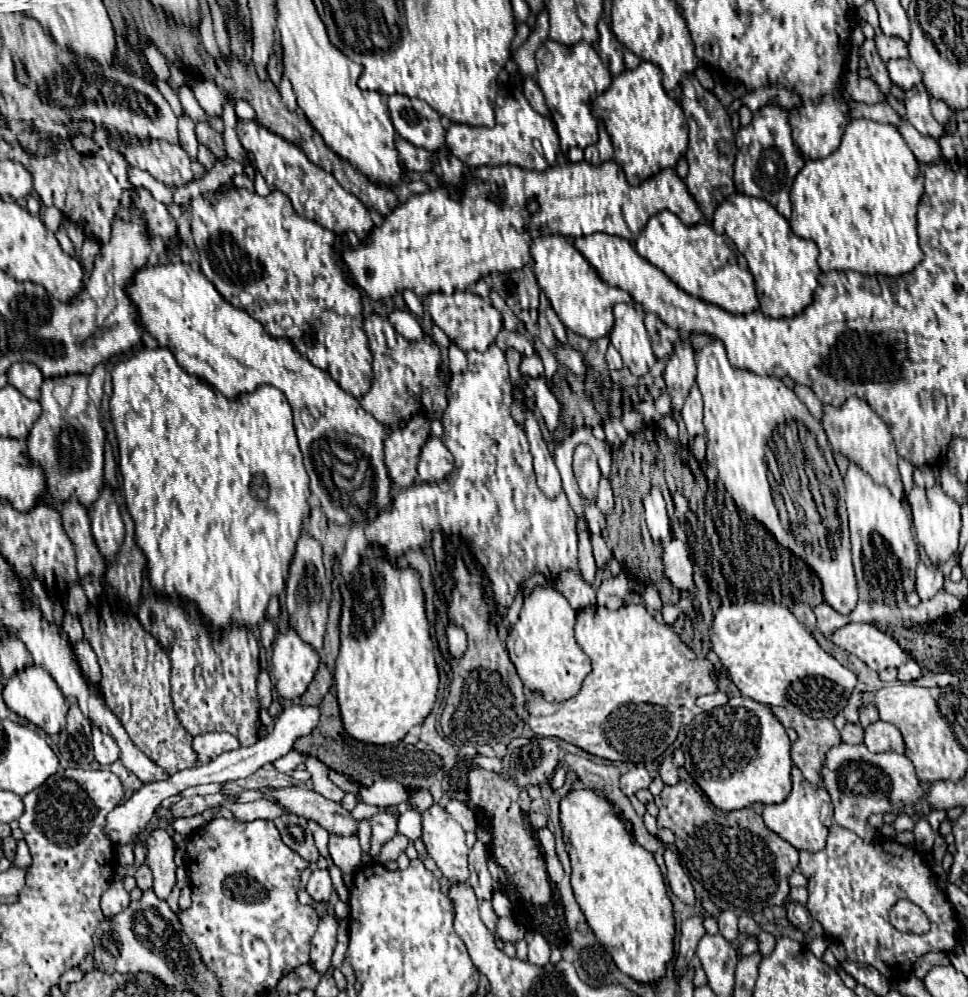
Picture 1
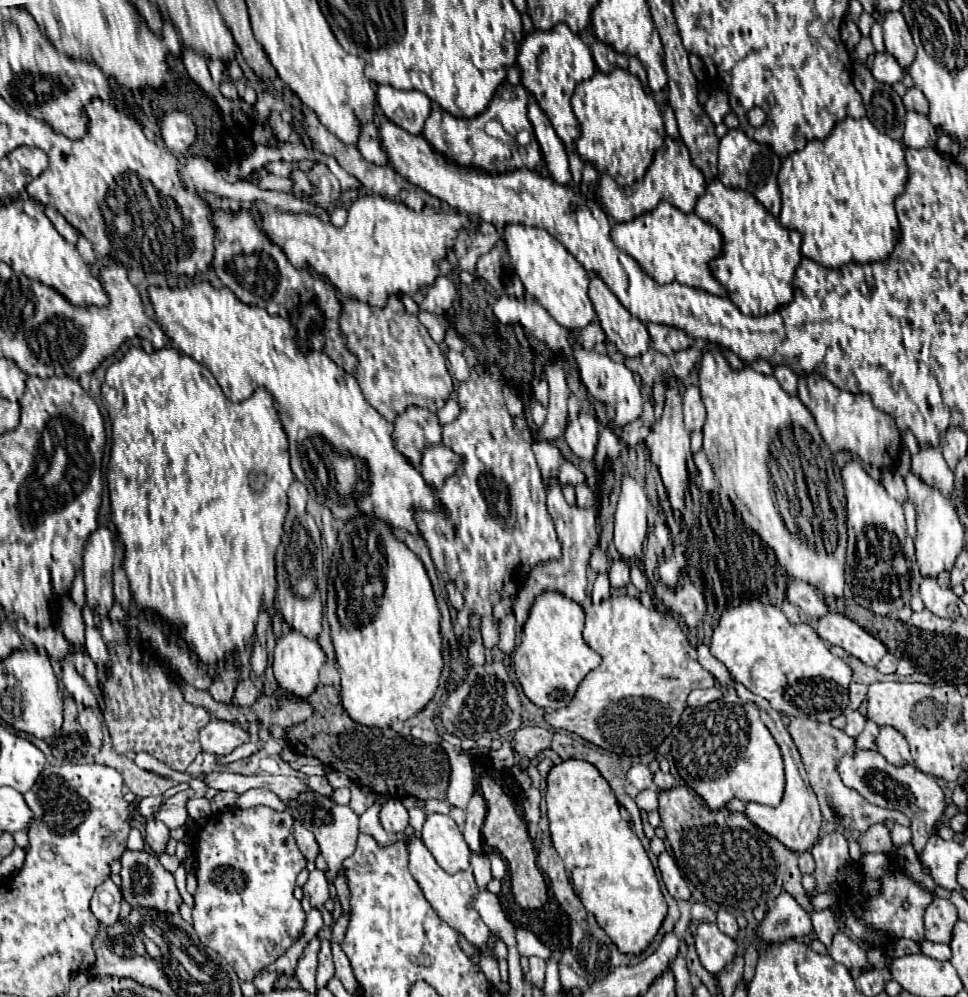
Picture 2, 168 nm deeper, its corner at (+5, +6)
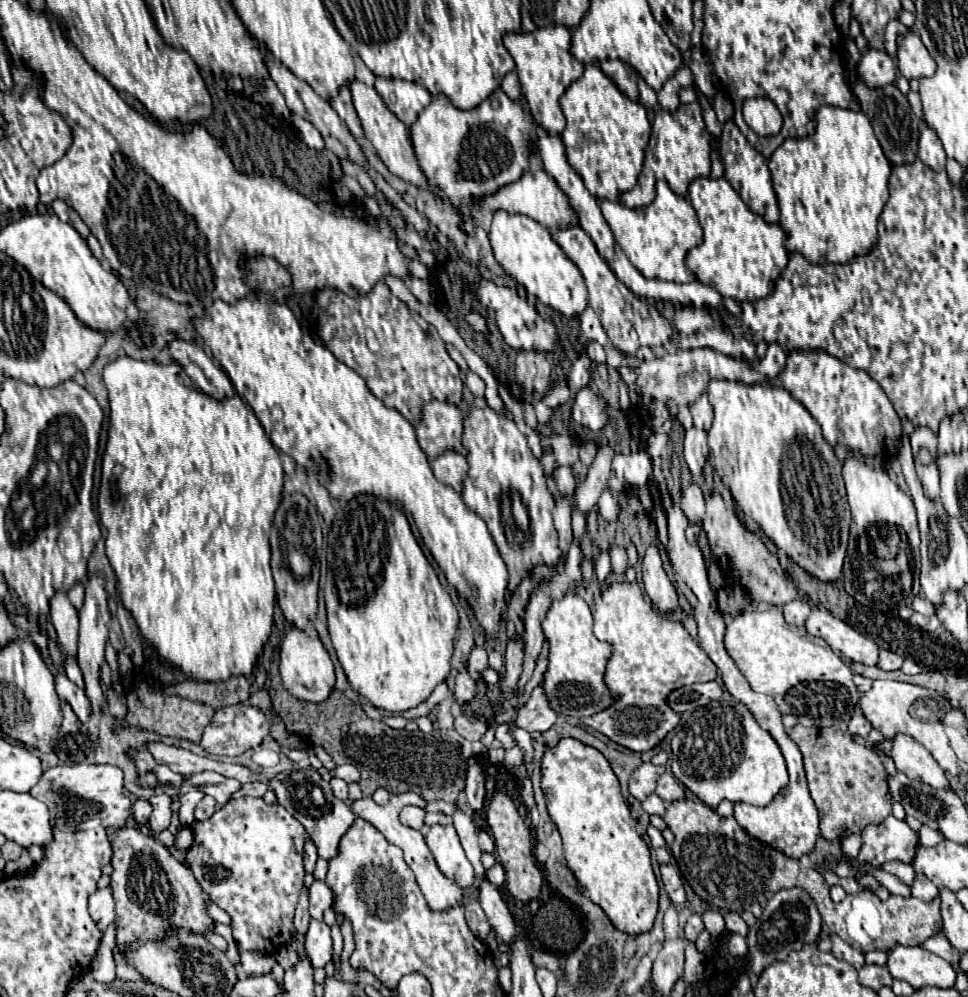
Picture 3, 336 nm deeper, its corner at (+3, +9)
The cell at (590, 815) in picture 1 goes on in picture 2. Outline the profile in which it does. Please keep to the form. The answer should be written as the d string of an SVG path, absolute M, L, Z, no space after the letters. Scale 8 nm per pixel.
M565 760L551 768L547 778L547 816L551 828L551 840L557 854L565 862L565 870L571 878L573 890L597 920L597 924L607 932L611 942L623 954L639 956L649 948L655 940L665 916L667 916L667 902L663 900L655 868L641 844L641 840L631 830L629 822L621 818L619 804L613 796L611 786L607 780L597 772L595 766L583 760Z

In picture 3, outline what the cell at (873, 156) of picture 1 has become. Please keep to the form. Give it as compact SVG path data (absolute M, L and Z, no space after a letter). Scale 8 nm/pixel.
M823 105L817 109L815 113L815 131L807 137L801 139L785 139L769 157L769 171L771 171L771 179L773 179L773 189L777 193L777 201L779 201L779 209L781 209L781 229L785 231L787 239L785 239L785 247L789 253L801 253L805 259L809 259L811 263L847 263L849 259L853 259L855 255L863 255L865 251L869 251L869 247L873 247L873 243L877 243L877 217L881 215L883 207L885 207L885 199L889 197L889 171L891 171L891 163L885 159L881 145L877 143L877 137L873 135L873 127L869 123L869 119L861 113L861 111L853 111L853 109L841 109L841 107L831 107L831 105Z

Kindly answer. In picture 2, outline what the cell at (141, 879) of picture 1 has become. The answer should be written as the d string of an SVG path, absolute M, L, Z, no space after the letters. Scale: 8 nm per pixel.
M125 850L121 856L121 878L123 878L123 898L127 898L127 902L131 906L151 906L151 908L159 908L165 912L177 912L177 906L181 902L181 896L177 892L173 874L169 874L159 858L155 858L155 854L151 854L149 850L141 850L141 852L133 852L133 850Z

